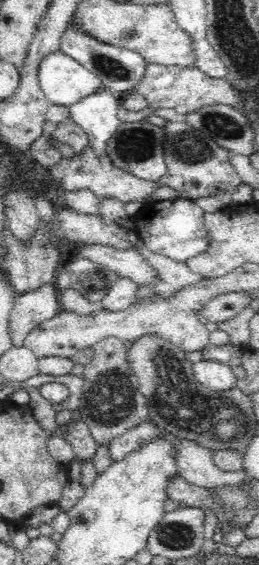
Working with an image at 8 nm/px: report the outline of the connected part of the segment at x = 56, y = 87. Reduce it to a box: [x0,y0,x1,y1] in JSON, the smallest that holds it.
[38,23,148,108]

